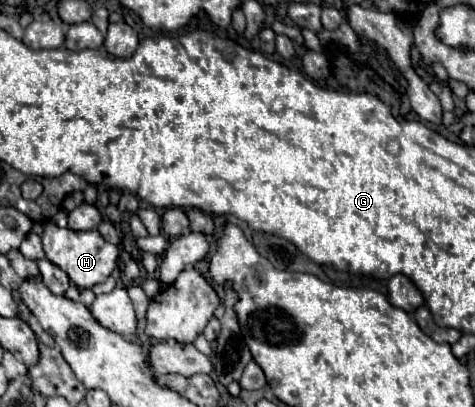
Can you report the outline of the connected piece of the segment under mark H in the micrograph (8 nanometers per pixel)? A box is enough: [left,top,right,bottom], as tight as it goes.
[41,221,119,289]

